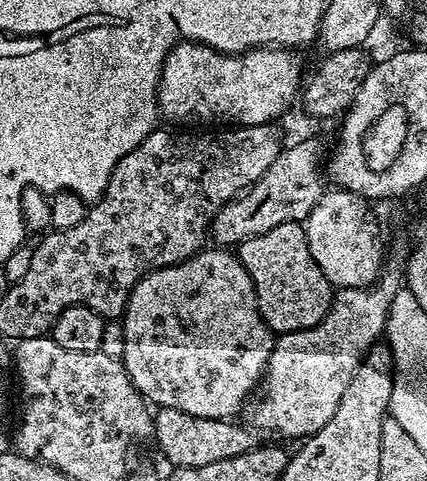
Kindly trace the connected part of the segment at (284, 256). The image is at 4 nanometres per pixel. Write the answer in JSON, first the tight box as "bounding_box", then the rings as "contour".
{"bounding_box":[237,223,333,335],"contour":[[[300,223],[277,224],[261,236],[240,242],[237,257],[255,285],[260,316],[276,335],[313,328],[331,311],[333,287],[313,258]]]}

